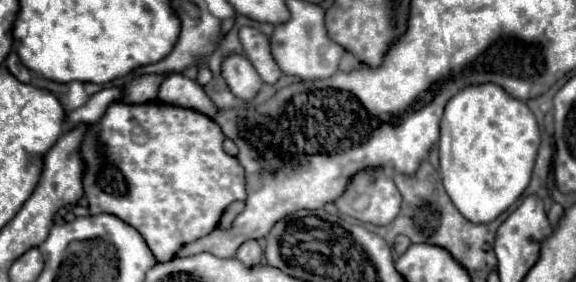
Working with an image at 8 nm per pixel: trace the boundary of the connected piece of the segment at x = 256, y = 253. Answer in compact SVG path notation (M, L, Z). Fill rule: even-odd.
M255 239L251 241L245 241L239 249L237 249L237 259L243 261L245 265L259 265L261 263L261 255L263 255L263 249L259 247L259 243Z

